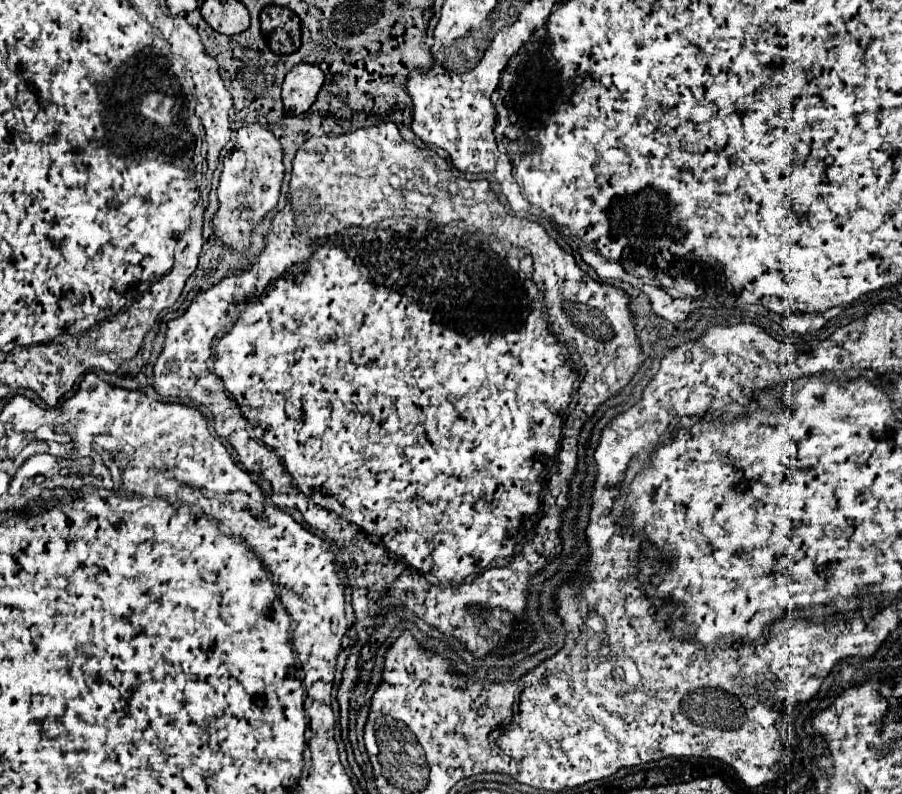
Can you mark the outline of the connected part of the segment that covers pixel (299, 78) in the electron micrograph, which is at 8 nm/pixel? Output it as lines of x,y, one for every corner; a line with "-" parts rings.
300,63
294,65
282,85
282,101
288,115
300,115
316,101
318,91
324,85
324,73
318,65

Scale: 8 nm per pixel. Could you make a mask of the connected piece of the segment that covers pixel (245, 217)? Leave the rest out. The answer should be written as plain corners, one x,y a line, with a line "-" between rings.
252,123
238,129
238,141
234,149
224,157
224,169
218,185
220,209
214,215
214,235
232,249
246,251
254,225
276,207
284,177
282,155
282,145
264,125

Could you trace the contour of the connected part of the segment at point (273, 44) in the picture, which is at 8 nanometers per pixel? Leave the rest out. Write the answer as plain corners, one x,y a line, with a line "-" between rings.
270,5
260,13
260,27
268,47
278,55
290,55
300,47
300,17
286,7

